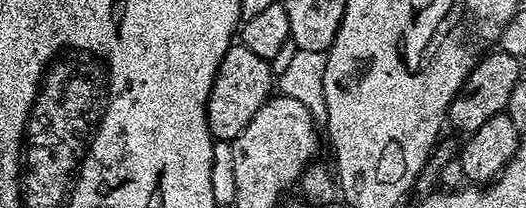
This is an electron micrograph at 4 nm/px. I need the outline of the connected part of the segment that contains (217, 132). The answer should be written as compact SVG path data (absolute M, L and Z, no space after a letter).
M234 45L227 49L219 69L215 73L215 81L211 85L211 93L207 101L207 121L209 132L214 140L232 141L247 129L251 117L259 113L259 109L275 91L275 76L270 60L251 53L251 49Z

